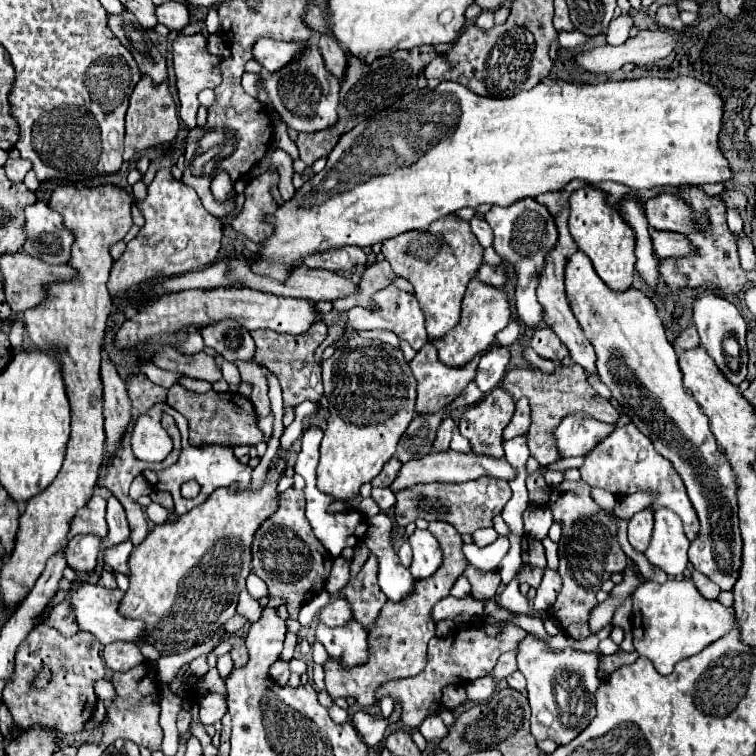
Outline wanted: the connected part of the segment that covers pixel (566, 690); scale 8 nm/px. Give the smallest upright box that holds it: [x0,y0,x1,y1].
[518,635,600,745]

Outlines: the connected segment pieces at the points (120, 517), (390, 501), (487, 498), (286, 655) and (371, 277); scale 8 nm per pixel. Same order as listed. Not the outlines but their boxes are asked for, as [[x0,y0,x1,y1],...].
[[106,497,128,547],[372,487,394,511],[396,477,512,535],[282,632,298,659],[354,261,396,307]]

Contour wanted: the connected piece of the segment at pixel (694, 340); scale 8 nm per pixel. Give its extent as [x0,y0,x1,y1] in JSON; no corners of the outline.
[674,325,700,349]

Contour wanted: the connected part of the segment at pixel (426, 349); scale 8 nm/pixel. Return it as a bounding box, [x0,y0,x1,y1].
[410,343,480,415]

